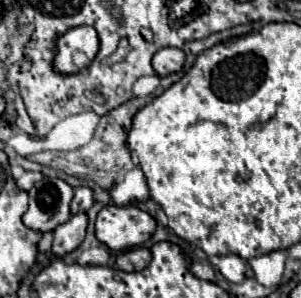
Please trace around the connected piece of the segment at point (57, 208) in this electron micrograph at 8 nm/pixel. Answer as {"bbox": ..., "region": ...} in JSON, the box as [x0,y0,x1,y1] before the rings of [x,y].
{"bbox":[23,178,73,232],"region":[[[43,178],[29,190],[29,210],[23,214],[25,226],[47,232],[67,222],[71,216],[69,204],[73,188],[61,178]]]}

